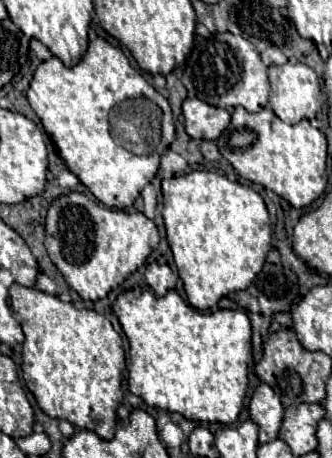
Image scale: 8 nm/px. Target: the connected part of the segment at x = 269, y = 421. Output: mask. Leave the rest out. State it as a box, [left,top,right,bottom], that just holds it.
[249,382,283,442]

